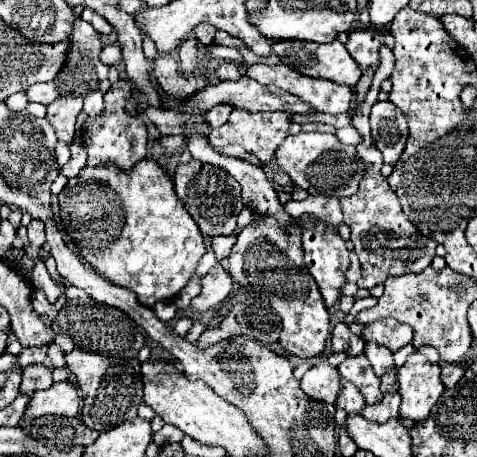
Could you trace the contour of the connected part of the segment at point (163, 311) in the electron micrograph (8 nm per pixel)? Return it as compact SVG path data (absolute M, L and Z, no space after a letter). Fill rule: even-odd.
M172 300L170 302L158 302L154 306L154 312L162 322L172 322L176 318L176 306Z

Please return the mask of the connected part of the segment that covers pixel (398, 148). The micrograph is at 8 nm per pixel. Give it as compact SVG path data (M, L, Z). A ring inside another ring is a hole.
M388 100L376 102L370 110L370 128L384 162L394 166L408 138L408 116Z

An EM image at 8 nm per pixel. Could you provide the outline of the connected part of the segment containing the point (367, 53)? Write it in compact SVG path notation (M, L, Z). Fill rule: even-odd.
M354 28L346 42L346 50L356 60L362 72L366 72L368 68L372 68L374 72L378 70L378 48L380 40L372 28Z

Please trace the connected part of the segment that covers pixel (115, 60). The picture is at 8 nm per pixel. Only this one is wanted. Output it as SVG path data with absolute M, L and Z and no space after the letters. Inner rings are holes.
M114 42L114 44L106 46L106 48L102 50L102 54L100 54L100 60L102 60L104 64L108 64L108 66L118 66L118 64L124 60L120 44L118 44L118 42Z

